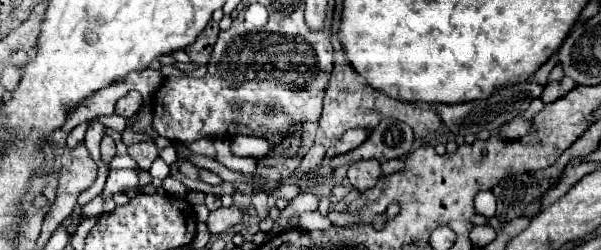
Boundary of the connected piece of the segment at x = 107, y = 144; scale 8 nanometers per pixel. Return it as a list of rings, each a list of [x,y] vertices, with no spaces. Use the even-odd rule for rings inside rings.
[[[105,136],[101,140],[101,158],[103,158],[103,162],[109,162],[113,156],[115,156],[115,142],[111,136]]]

